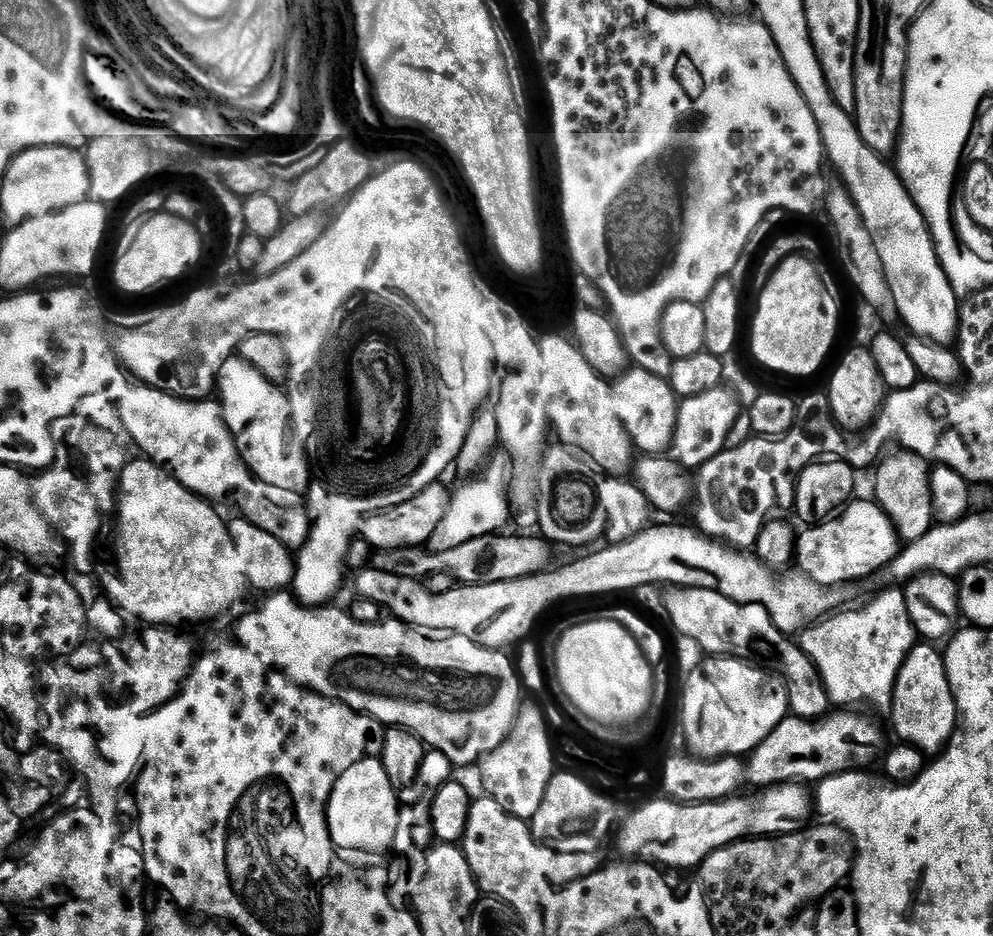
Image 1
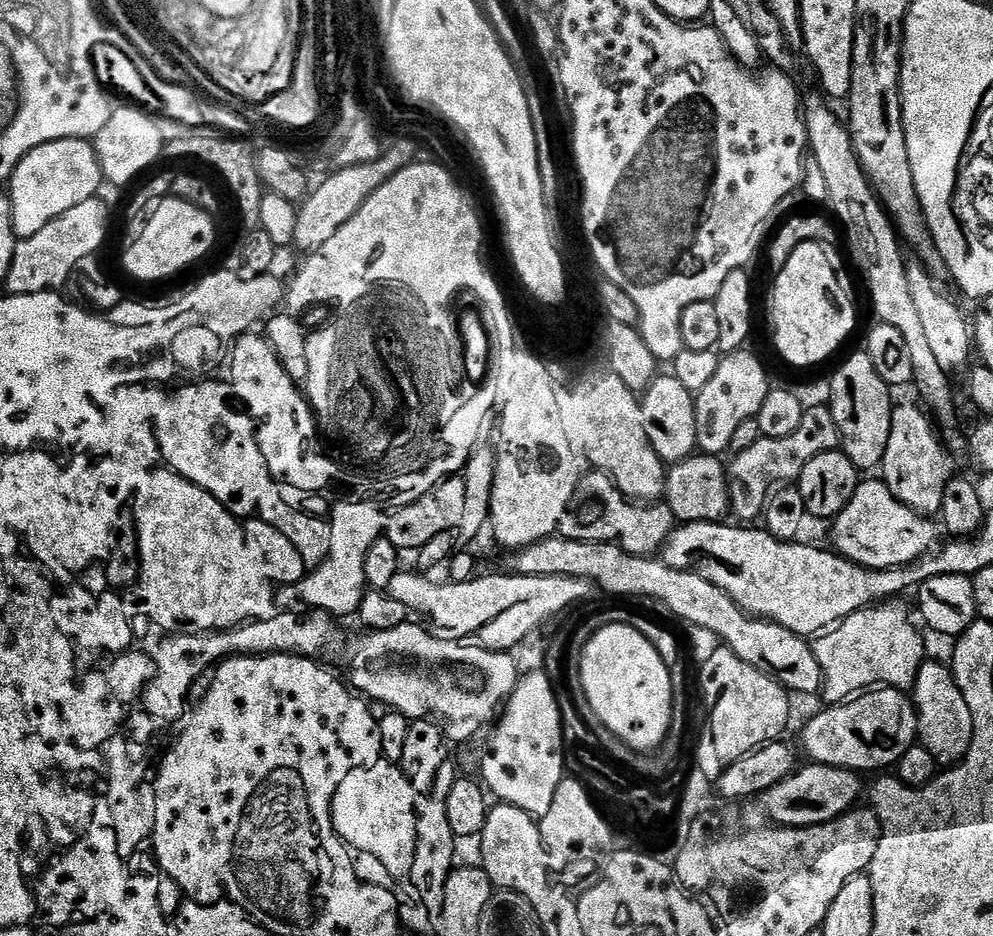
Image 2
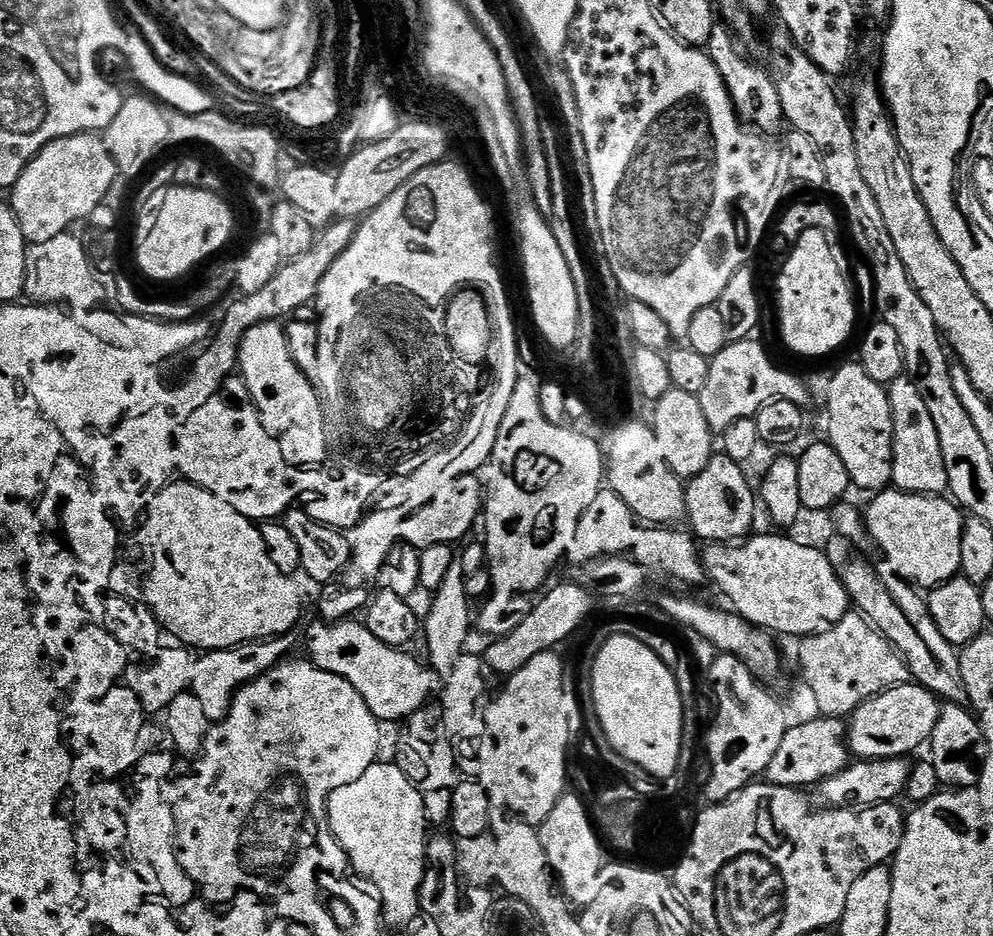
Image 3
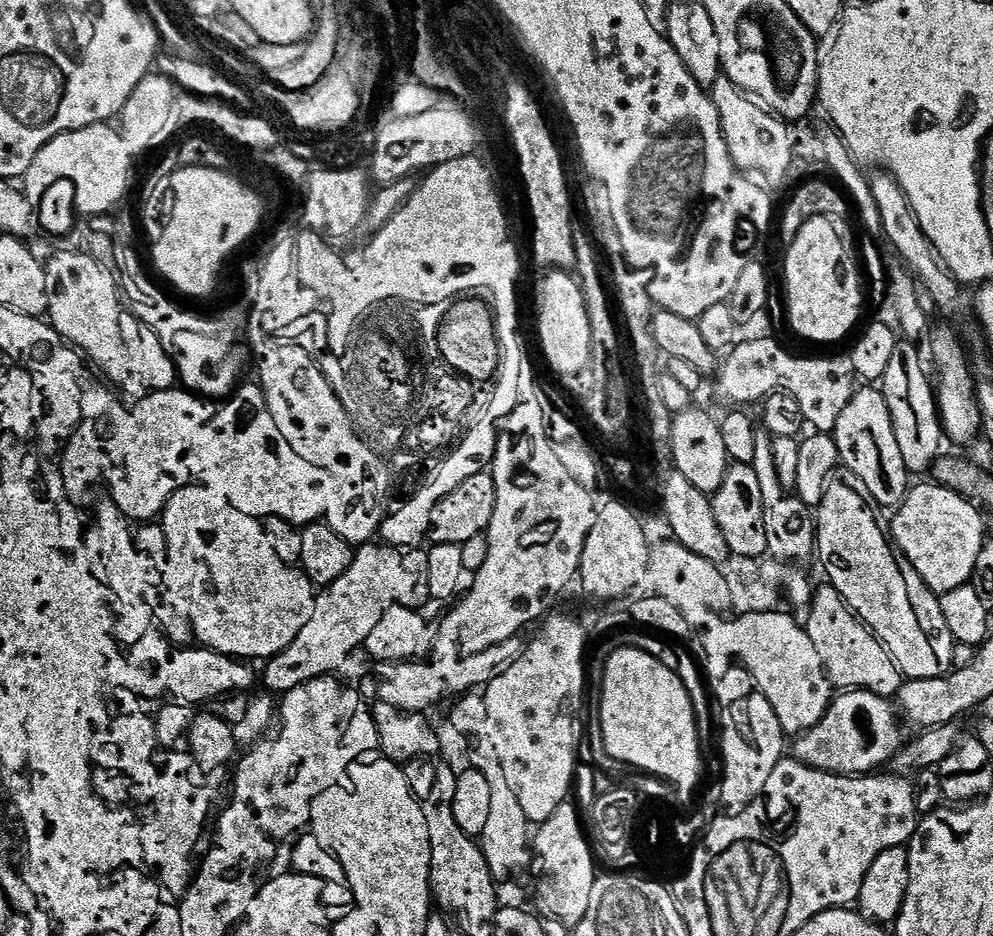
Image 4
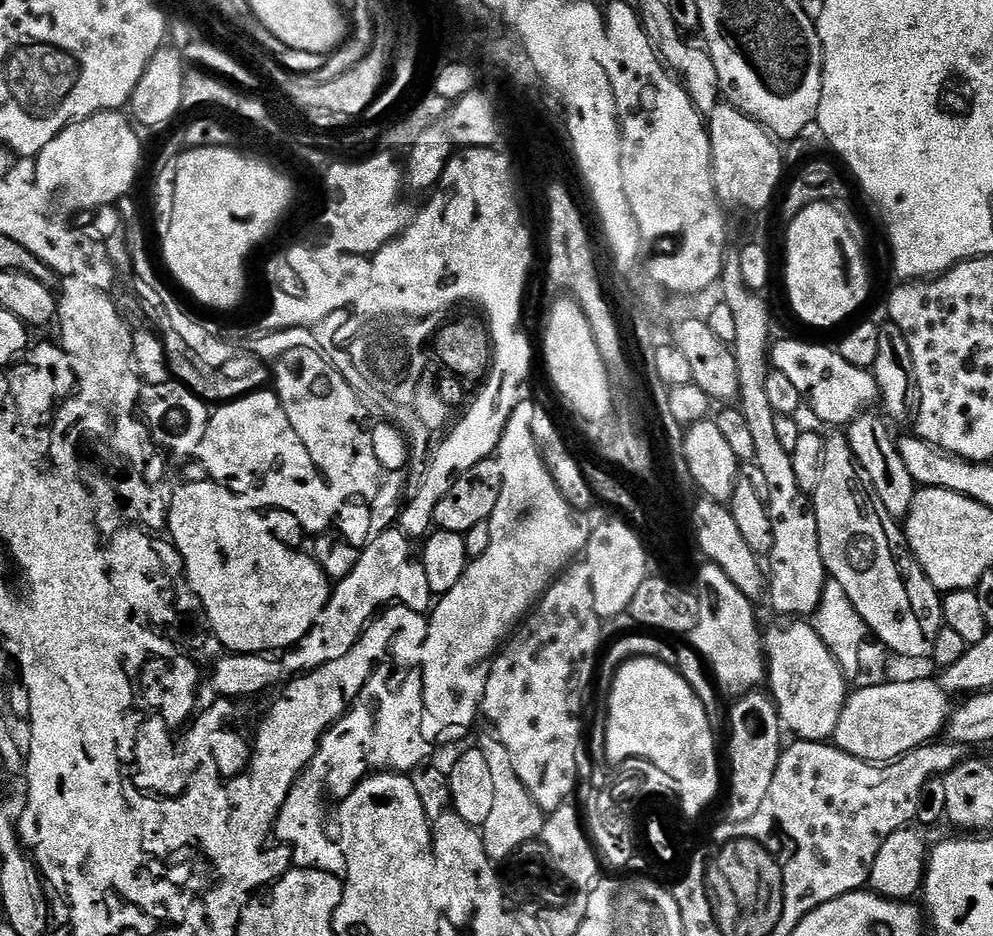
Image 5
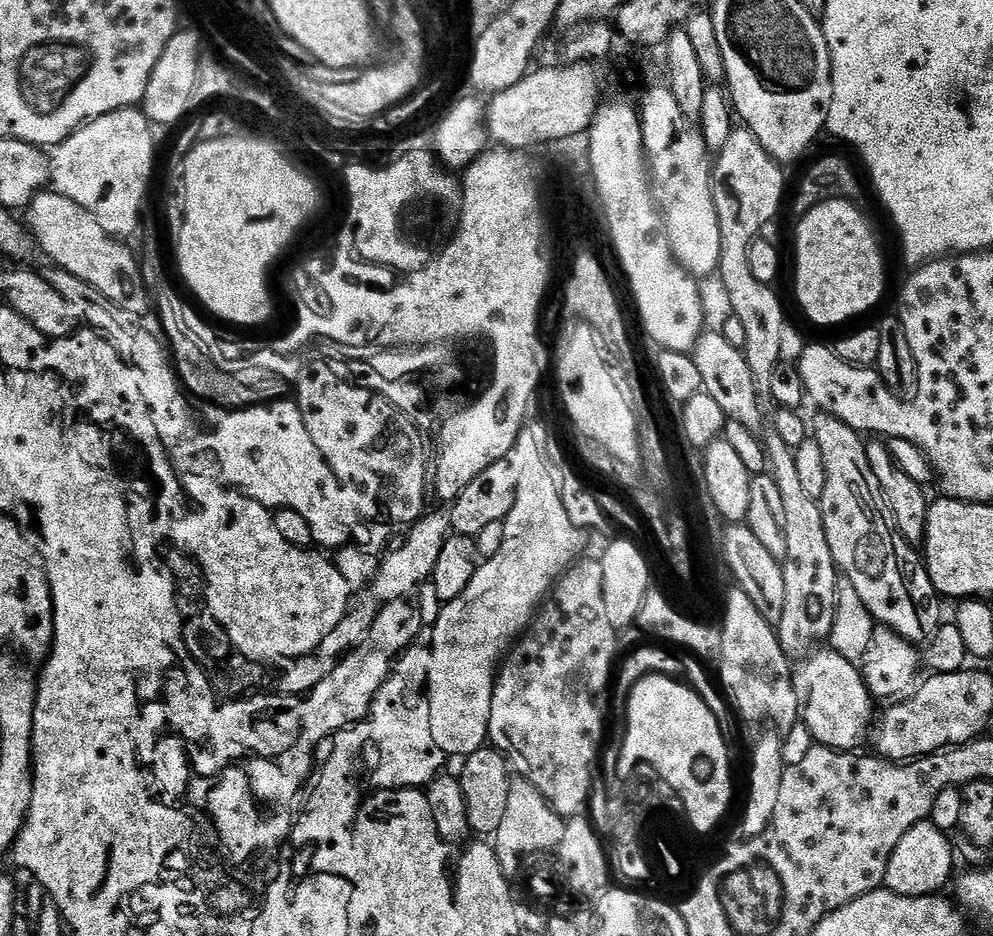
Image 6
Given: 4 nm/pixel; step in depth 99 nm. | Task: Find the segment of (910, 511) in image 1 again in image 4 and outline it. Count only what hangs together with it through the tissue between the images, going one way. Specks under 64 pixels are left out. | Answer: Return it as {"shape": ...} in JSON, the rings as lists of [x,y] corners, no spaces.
{"shape":[[[898,342],[894,346],[894,355],[886,366],[882,391],[894,422],[894,438],[898,438],[898,447],[902,449],[902,462],[906,462],[909,473],[927,473],[942,452],[942,425],[929,373],[927,376],[920,370],[920,362],[912,345]]]}

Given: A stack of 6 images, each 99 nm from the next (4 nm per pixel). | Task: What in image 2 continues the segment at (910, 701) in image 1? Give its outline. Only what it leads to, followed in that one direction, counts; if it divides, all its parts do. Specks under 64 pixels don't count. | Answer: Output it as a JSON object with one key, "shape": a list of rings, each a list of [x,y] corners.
{"shape":[[[947,663],[920,665],[916,675],[916,683],[910,689],[910,699],[916,710],[916,730],[919,743],[923,744],[930,754],[934,754],[937,765],[955,766],[968,753],[972,741],[972,715],[970,706],[966,706],[966,698],[956,685],[956,677],[952,675]]]}

